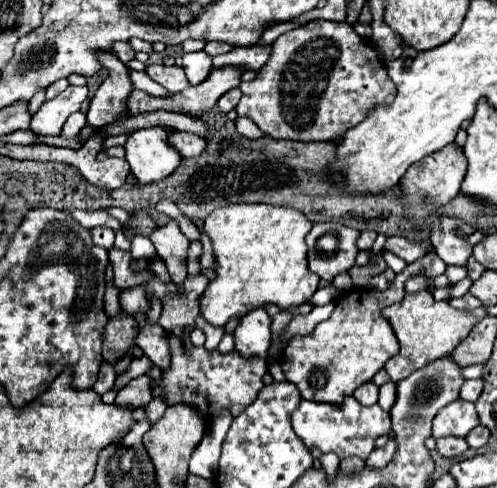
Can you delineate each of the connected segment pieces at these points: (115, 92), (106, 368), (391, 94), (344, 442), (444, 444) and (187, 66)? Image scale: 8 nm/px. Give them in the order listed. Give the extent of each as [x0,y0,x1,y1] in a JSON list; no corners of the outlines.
[[87,54,133,130],[93,362,117,394],[235,20,397,142],[291,396,391,460],[437,436,469,458],[183,50,211,84]]

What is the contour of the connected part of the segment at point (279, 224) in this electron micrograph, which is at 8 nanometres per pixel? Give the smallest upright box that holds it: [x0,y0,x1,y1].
[201,204,319,326]

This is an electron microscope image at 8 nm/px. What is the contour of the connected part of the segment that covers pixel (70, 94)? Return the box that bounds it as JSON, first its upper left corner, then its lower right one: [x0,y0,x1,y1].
[31,86,87,136]

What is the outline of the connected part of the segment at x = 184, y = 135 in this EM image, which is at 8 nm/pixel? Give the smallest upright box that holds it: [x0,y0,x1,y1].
[169,132,207,158]

